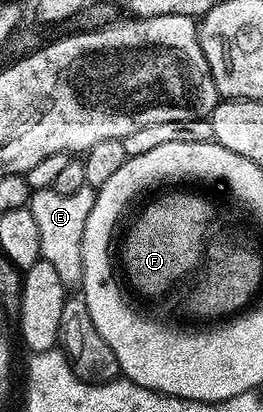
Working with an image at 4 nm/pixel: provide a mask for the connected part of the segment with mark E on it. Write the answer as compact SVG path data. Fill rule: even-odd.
M88 184L82 190L74 190L74 194L58 194L52 187L38 189L28 201L30 214L38 222L41 257L54 266L66 290L79 289L82 282L82 230L86 230L86 217L94 210L95 201L96 189Z

